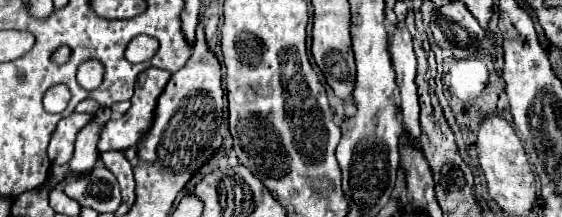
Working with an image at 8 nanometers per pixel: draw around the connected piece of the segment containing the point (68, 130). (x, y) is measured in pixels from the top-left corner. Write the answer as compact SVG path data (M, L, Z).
M70 114L68 118L62 118L58 122L56 132L52 134L50 146L48 146L48 156L52 160L52 164L66 164L72 158L72 150L74 150L74 140L78 130L82 130L88 122L92 122L92 114Z

